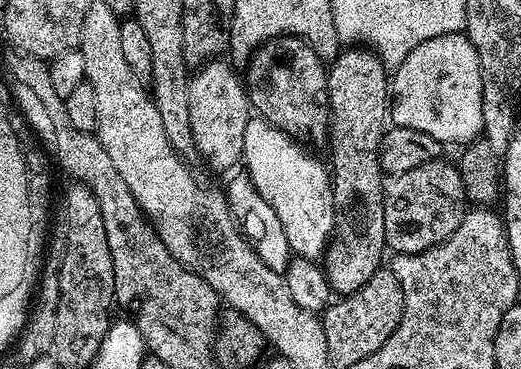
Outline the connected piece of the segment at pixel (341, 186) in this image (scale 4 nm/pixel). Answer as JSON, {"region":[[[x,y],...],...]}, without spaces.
{"region":[[[353,45],[328,67],[329,136],[333,143],[331,182],[333,184],[333,237],[325,248],[323,270],[330,292],[344,297],[355,293],[376,271],[382,270],[381,254],[386,254],[383,225],[383,185],[381,140],[385,138],[387,120],[391,115],[391,79],[380,57],[372,51]]]}

